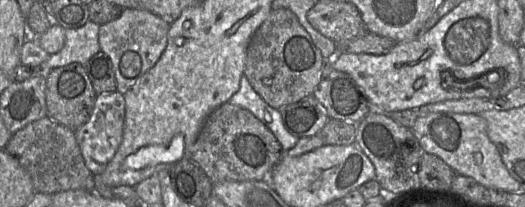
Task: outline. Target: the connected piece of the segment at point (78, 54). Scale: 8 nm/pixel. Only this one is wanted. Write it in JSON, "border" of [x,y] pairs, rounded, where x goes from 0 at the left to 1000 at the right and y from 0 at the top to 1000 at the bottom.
{"border":[[[168,97],[152,135],[124,140],[120,232],[105,261],[95,261],[76,314],[78,362],[88,377],[99,333],[141,300],[162,309],[189,256],[192,246],[187,188],[189,130],[190,121]]]}

